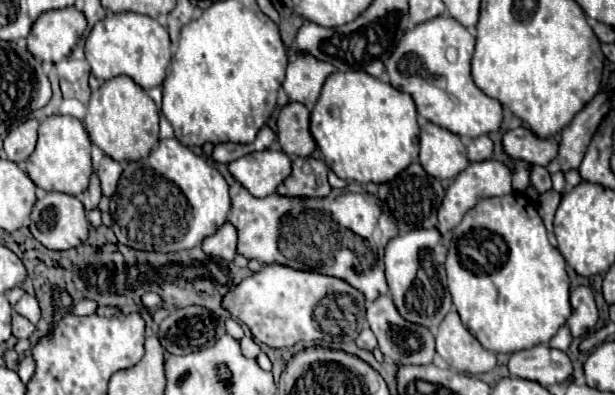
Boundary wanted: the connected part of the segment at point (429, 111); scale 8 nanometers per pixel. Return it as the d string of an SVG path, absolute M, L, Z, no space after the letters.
M438 16L410 30L388 58L386 70L390 84L408 92L420 116L458 134L476 138L500 128L502 104L486 96L470 76L470 60L474 54L474 36L454 18Z

